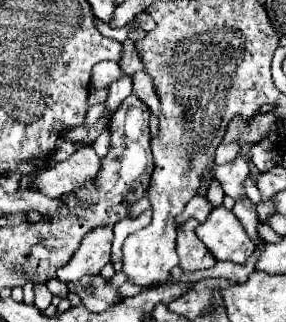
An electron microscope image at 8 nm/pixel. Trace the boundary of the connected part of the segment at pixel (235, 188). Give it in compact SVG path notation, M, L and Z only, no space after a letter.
M241 154L233 164L215 168L215 178L223 186L225 194L233 200L245 198L245 178L249 174L249 160Z

